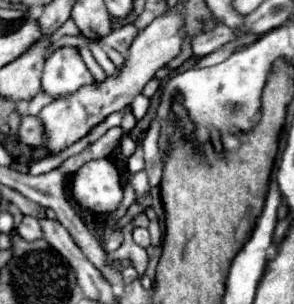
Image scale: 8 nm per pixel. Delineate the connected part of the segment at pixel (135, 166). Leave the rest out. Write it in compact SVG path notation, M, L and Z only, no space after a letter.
M147 131L143 132L142 136L137 140L137 147L133 155L127 160L127 168L129 173L135 174L145 168L144 155L142 150L142 142L146 137Z

